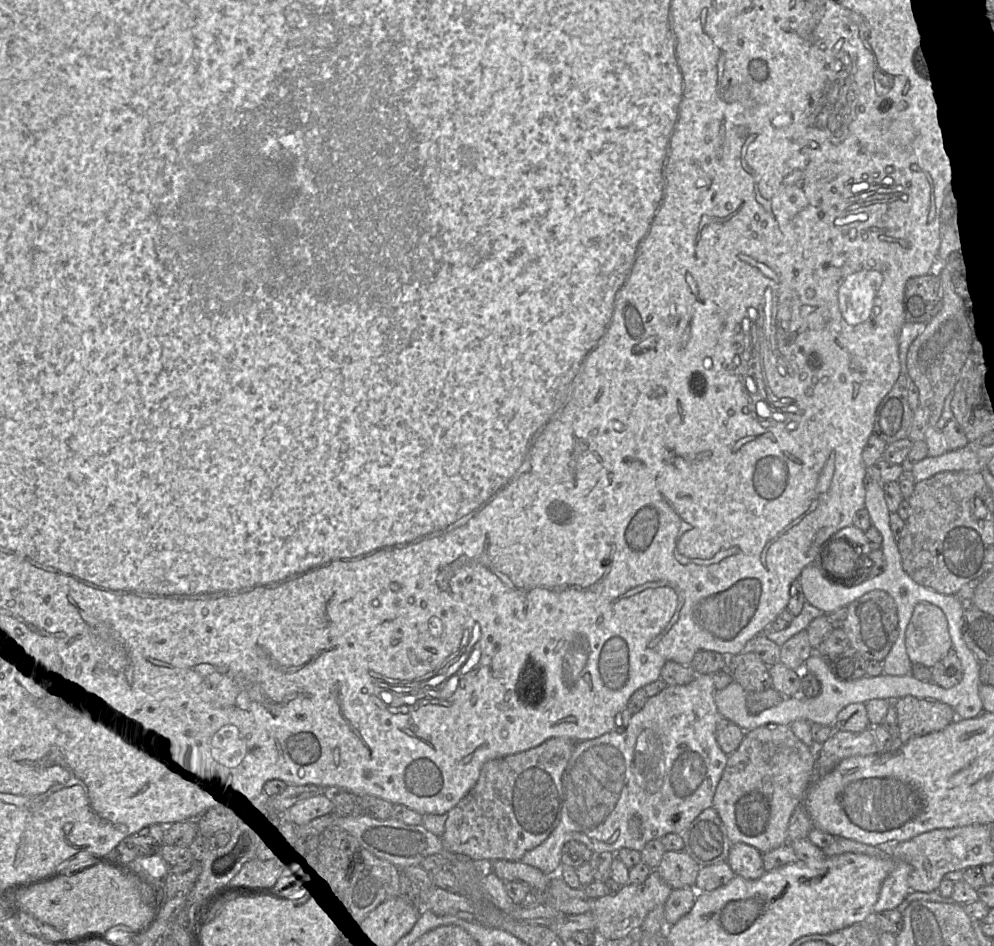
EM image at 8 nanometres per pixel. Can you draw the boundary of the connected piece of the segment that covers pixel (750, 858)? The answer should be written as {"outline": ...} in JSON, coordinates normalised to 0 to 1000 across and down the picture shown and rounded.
{"outline":[[[736,892],[731,911],[740,925],[751,929],[763,929],[771,922],[768,903],[753,892]]]}

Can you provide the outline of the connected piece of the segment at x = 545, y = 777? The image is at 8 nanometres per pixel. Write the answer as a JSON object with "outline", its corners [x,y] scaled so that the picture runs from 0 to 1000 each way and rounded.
{"outline":[[[557,779],[532,793],[489,805],[483,814],[482,822],[477,832],[450,859],[448,879],[444,884],[447,897],[460,905],[469,905],[477,910],[524,910],[529,901],[543,893],[553,883],[564,866],[567,848],[566,818],[580,784],[584,783],[577,783],[569,779]]]}

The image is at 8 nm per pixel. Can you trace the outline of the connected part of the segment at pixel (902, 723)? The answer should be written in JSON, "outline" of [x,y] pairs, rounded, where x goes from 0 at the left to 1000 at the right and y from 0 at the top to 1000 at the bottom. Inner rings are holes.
{"outline":[[[912,735],[898,743],[902,752],[904,781],[907,785],[948,772],[963,759],[956,745],[940,739]]]}

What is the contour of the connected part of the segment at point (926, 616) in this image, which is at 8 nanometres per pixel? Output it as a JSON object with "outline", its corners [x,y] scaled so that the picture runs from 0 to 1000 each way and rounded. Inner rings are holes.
{"outline":[[[933,636],[920,642],[910,667],[910,685],[916,701],[935,706],[958,686],[951,651],[944,642]]]}

